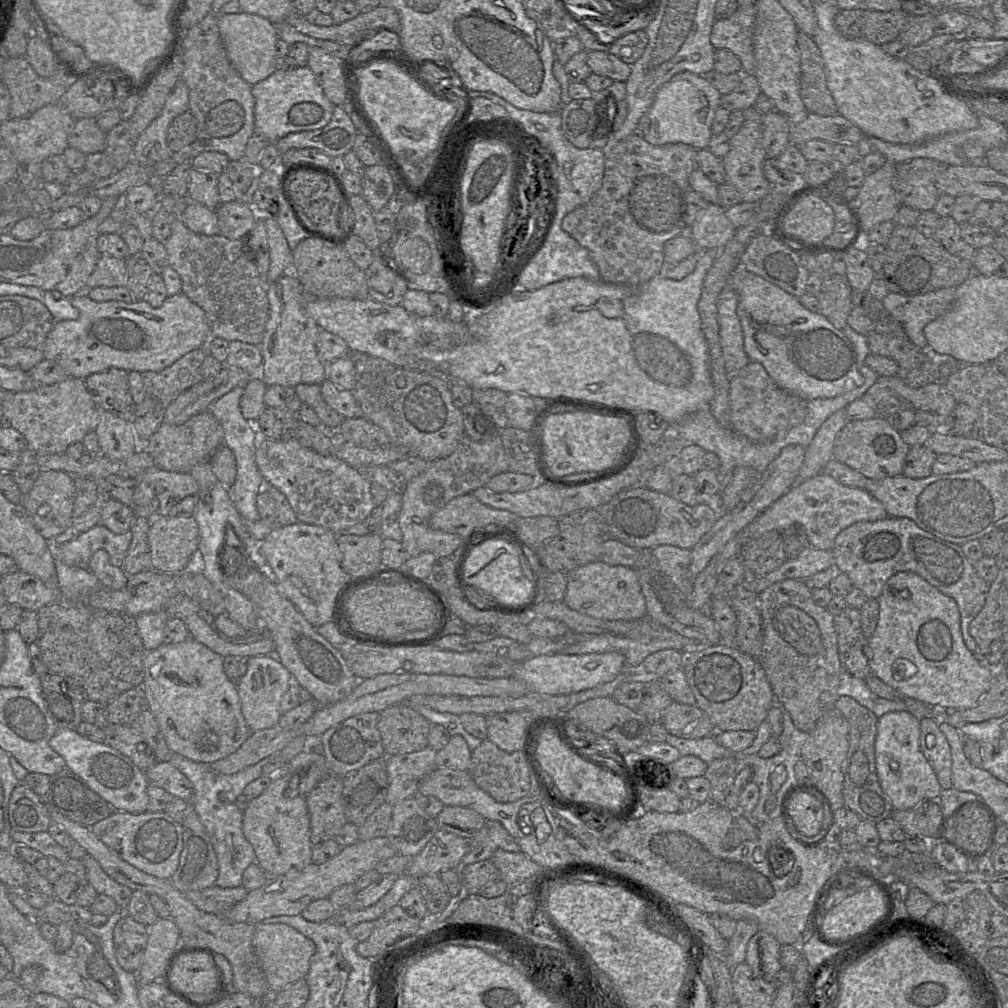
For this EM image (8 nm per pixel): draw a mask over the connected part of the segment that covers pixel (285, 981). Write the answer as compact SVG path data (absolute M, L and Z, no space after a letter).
M283 923L256 925L253 947L265 973L271 994L277 994L294 982L305 979L316 952L315 943L293 927Z

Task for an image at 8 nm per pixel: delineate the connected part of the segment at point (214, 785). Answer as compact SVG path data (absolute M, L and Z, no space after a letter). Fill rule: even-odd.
M173 753L169 761L193 785L191 803L213 845L219 869L216 885L222 888L242 886L245 869L256 861L253 846L243 834L243 811L237 807L235 800L243 793L250 782L263 775L263 766L268 761L268 757L265 757L259 762L231 775L216 774L211 769L210 763L194 762L177 753ZM221 792L226 793L227 802L220 800L219 794Z

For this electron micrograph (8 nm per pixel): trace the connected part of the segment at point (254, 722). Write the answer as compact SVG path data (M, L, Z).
M275 654L258 655L249 658L246 673L237 681L242 714L251 732L271 728L278 724L282 715L281 700L293 678Z

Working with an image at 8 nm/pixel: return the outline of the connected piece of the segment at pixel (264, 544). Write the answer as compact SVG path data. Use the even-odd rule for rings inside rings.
M301 521L275 526L260 542L260 552L266 571L312 626L319 627L331 621L335 597L349 578L339 562L338 536L335 533Z

